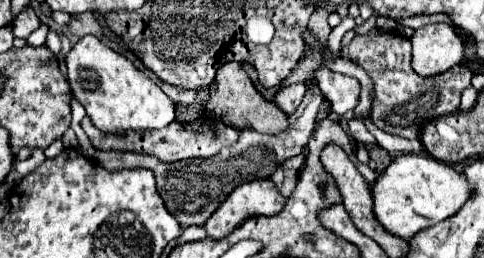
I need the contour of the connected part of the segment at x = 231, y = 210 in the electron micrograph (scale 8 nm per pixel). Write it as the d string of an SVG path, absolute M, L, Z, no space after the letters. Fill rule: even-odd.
M254 180L250 184L238 186L220 208L206 222L206 232L210 238L220 240L228 236L236 226L240 226L250 216L272 216L284 208L286 200L276 188L276 184L266 180Z

